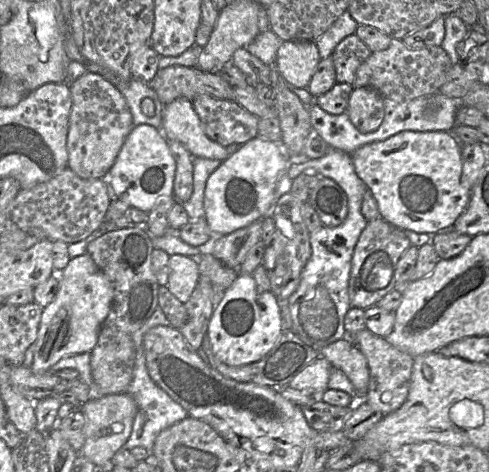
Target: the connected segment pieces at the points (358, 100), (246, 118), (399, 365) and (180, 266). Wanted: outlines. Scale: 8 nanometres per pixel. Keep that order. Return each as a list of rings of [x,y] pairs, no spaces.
[[[355,87],[350,94],[346,113],[360,132],[373,132],[384,118],[384,98],[372,88]]]
[[[200,94],[193,100],[193,105],[206,135],[225,147],[230,144],[242,145],[258,136],[259,118],[235,100],[220,99],[207,94]]]
[[[367,328],[347,337],[368,361],[369,385],[363,400],[384,416],[399,409],[409,393],[414,358],[391,345],[384,337],[373,334]]]
[[[170,255],[167,287],[182,303],[187,303],[200,276],[198,263],[190,256]]]

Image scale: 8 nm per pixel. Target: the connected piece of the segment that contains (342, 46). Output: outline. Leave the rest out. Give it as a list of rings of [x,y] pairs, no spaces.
[[[355,34],[346,36],[334,49],[336,82],[353,85],[357,68],[370,56],[370,48]]]

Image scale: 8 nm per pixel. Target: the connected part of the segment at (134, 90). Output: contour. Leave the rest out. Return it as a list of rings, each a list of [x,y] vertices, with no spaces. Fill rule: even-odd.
[[[131,77],[129,80],[121,80],[118,84],[118,89],[122,92],[128,103],[134,126],[149,124],[161,129],[162,110],[165,105],[161,103],[149,82]],[[145,97],[149,97],[154,101],[155,113],[153,116],[147,116],[142,112],[141,102]]]

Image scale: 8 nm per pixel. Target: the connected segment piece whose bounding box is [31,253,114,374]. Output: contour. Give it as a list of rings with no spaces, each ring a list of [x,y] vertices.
[[[88,254],[73,257],[59,274],[59,289],[55,299],[44,307],[35,341],[31,370],[44,374],[60,359],[90,353],[97,341],[113,301],[113,287]]]

